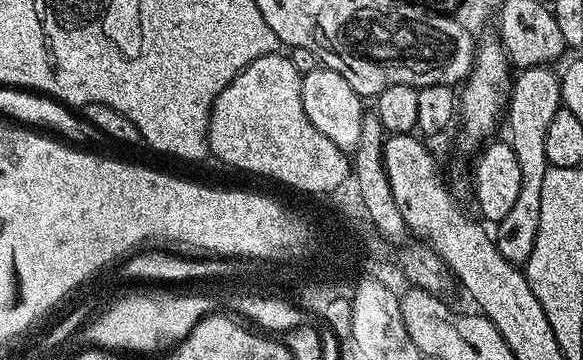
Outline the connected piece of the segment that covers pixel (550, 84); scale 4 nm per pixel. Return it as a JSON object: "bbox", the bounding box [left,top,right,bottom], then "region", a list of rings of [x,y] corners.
{"bbox":[494,65,562,266],"region":[[[545,65],[523,69],[513,79],[512,89],[508,93],[506,142],[514,150],[514,158],[518,158],[522,186],[506,218],[495,221],[494,239],[502,258],[517,266],[524,265],[530,258],[530,250],[534,250],[534,238],[538,238],[538,221],[542,215],[542,181],[550,166],[546,158],[546,129],[550,127],[554,114],[558,114],[562,107],[559,75],[552,71],[551,67]]]}

